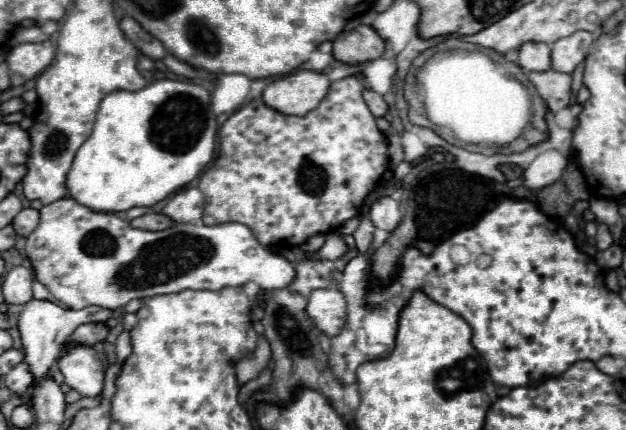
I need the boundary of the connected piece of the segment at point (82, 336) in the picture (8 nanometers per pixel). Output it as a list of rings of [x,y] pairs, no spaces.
[[[96,322],[96,324],[84,324],[84,326],[78,326],[74,330],[74,334],[70,336],[72,342],[80,342],[80,344],[88,344],[88,346],[94,346],[96,342],[102,342],[106,340],[110,328],[102,322]]]

